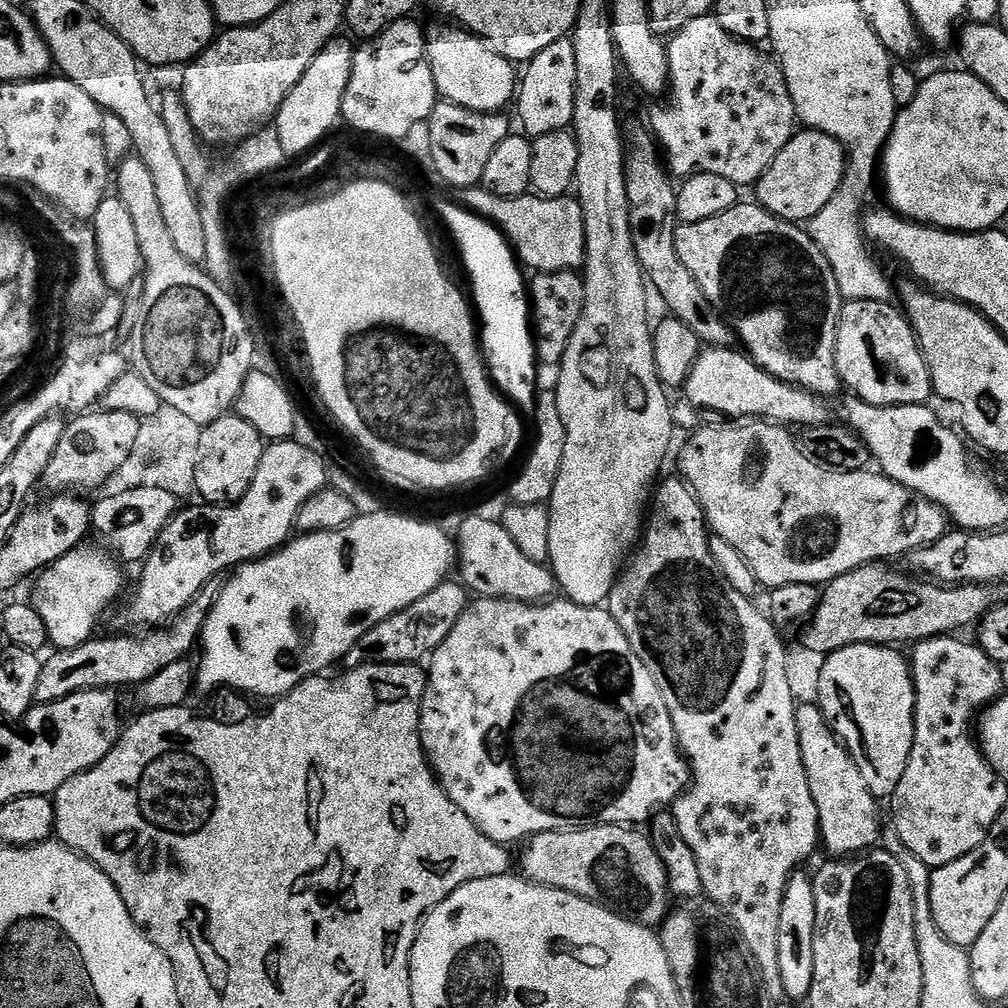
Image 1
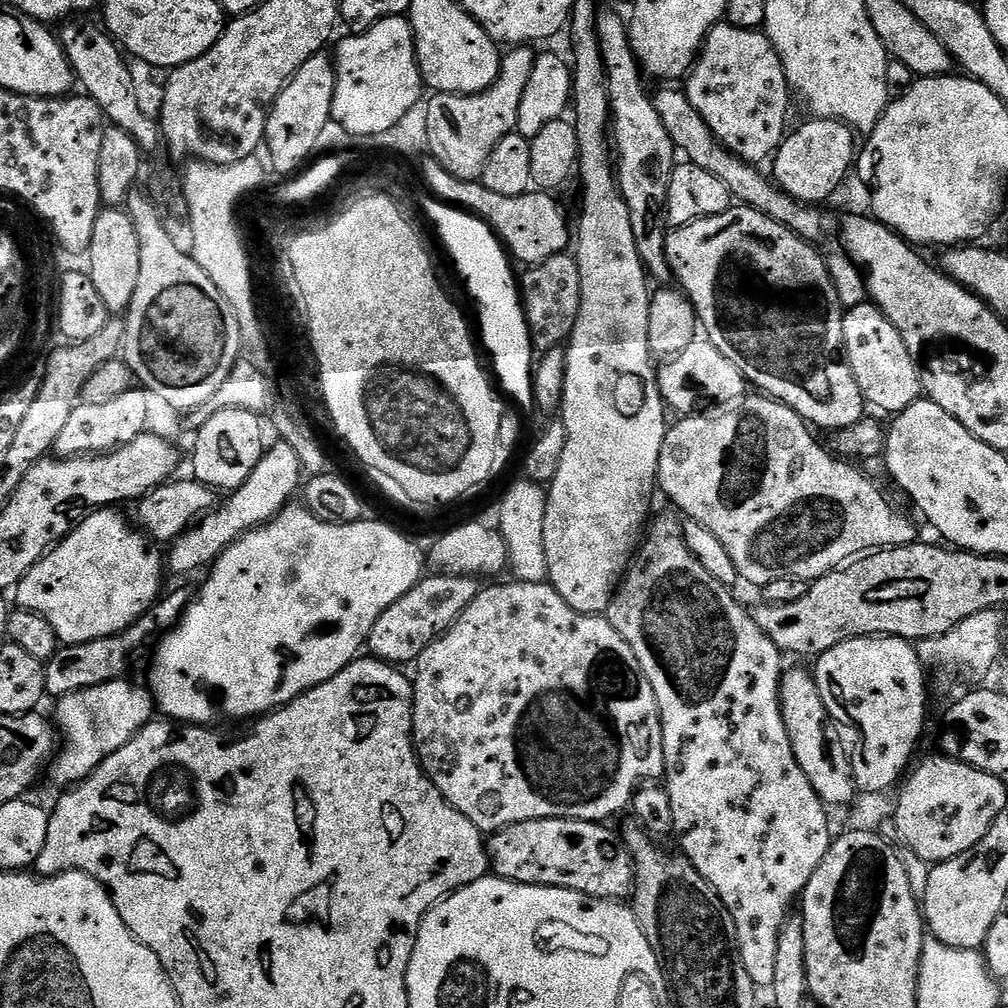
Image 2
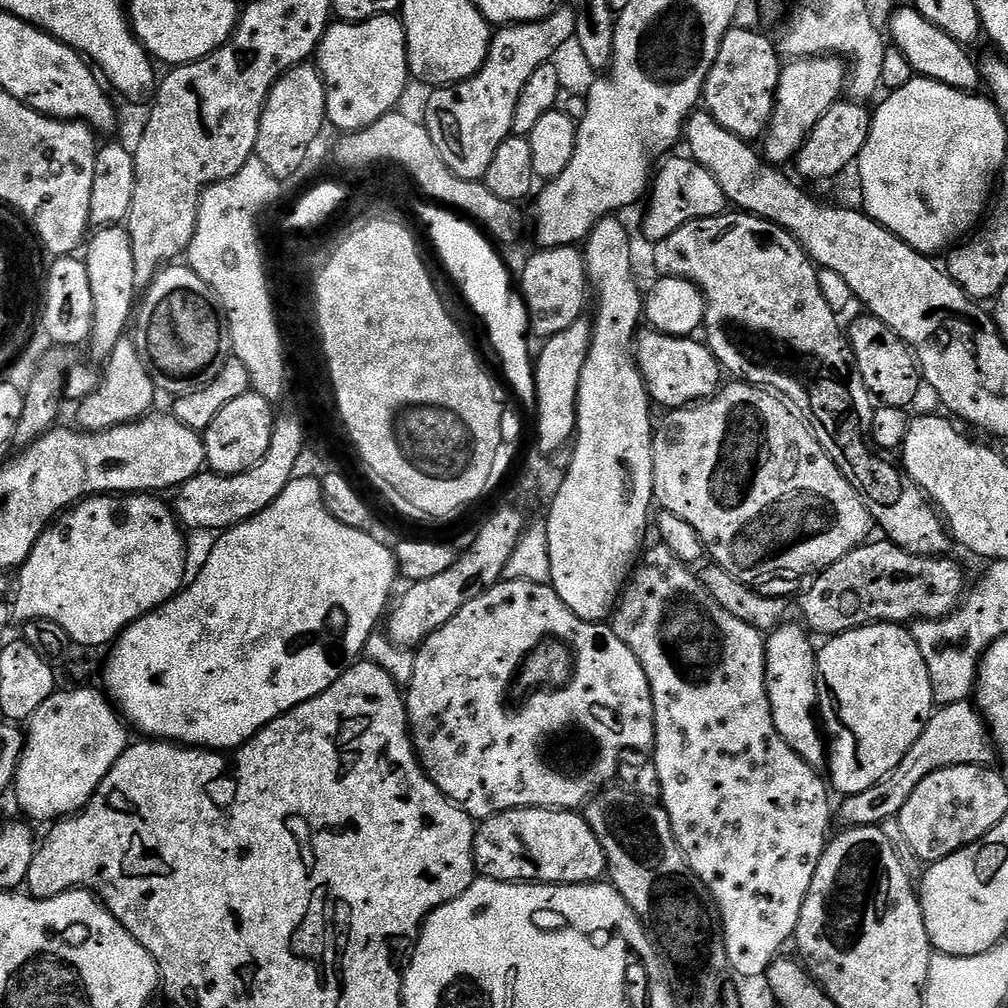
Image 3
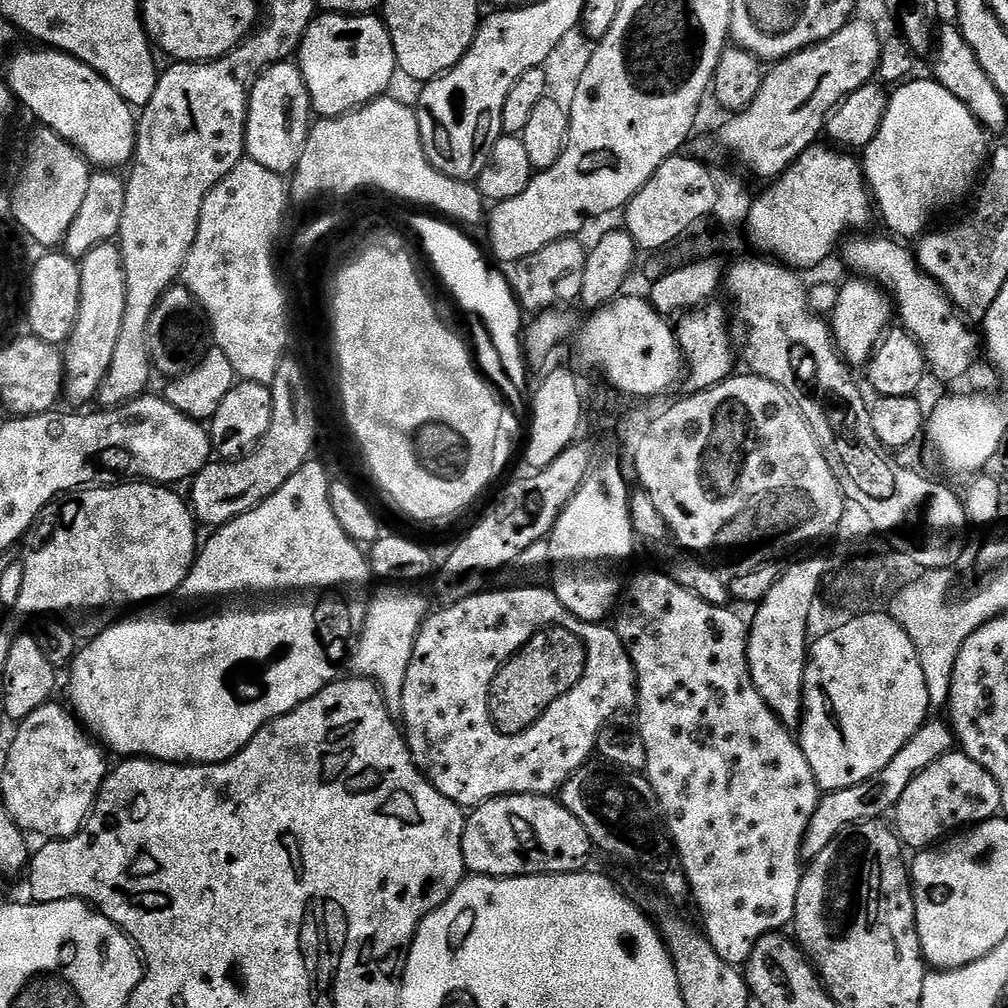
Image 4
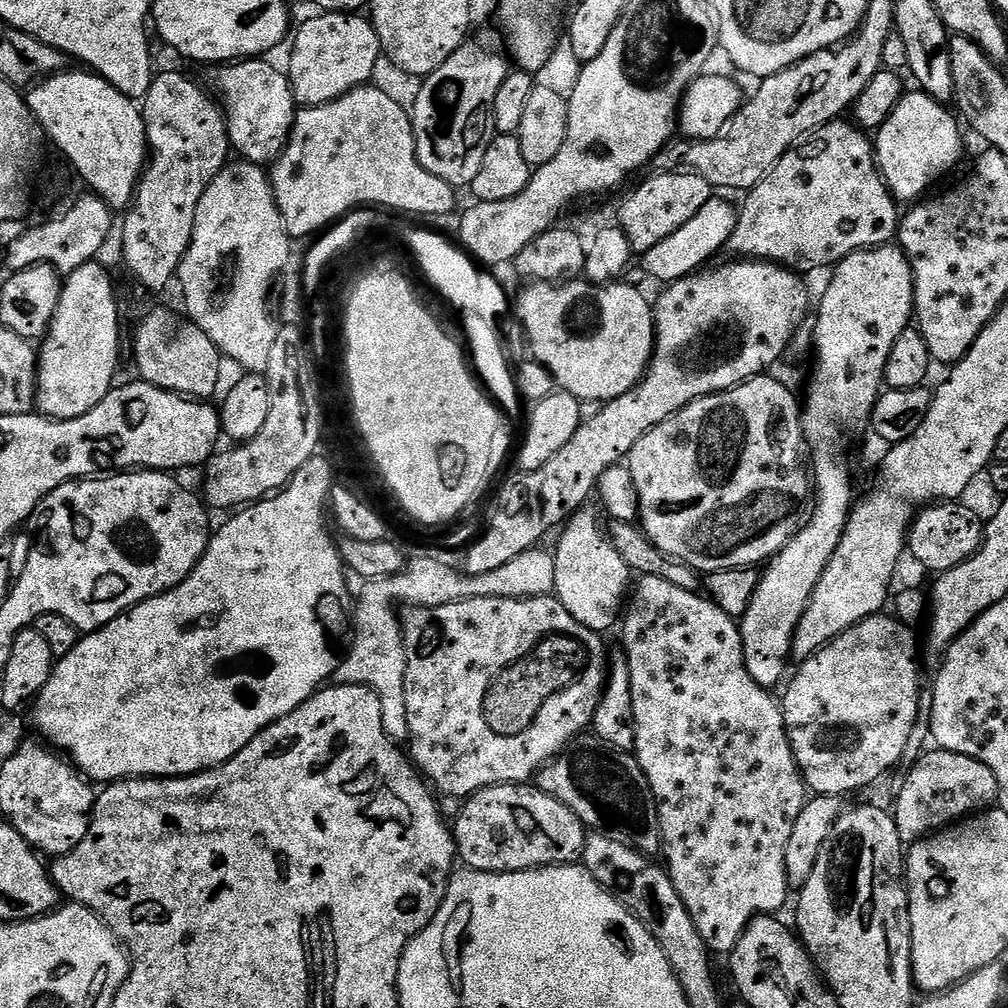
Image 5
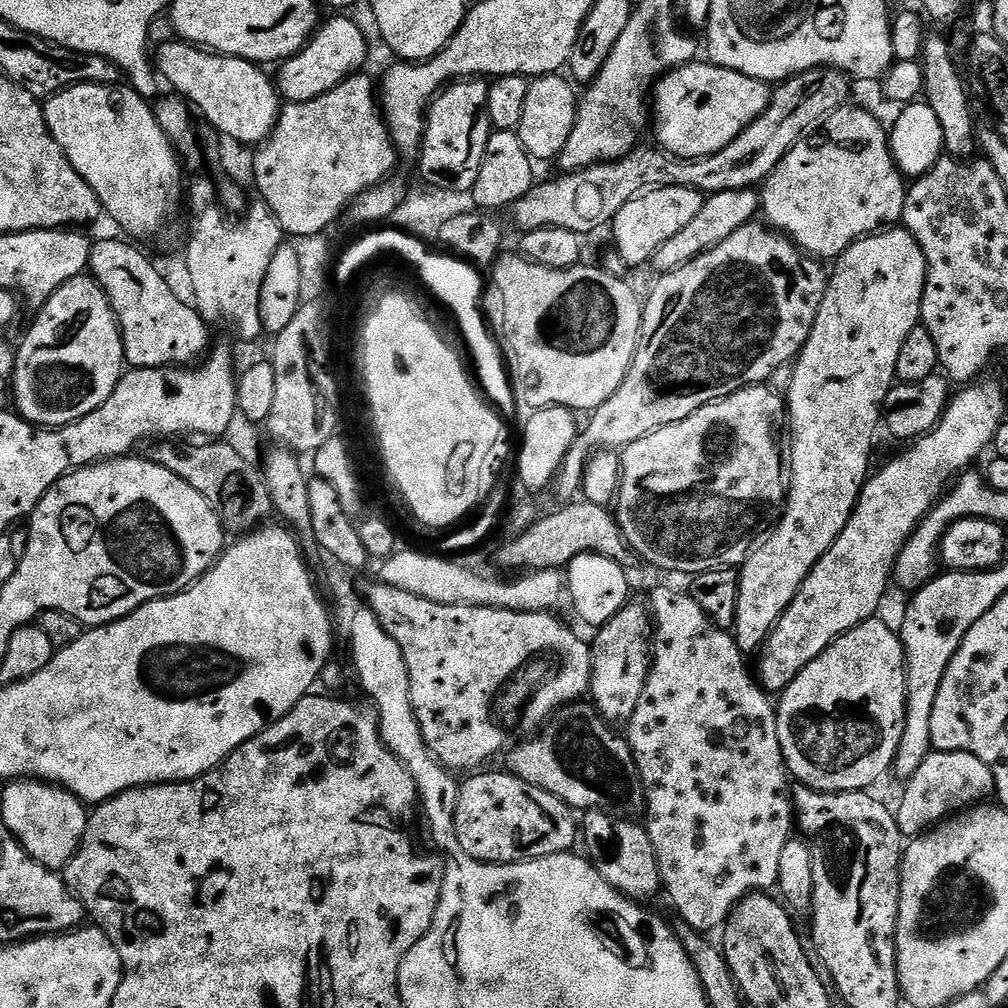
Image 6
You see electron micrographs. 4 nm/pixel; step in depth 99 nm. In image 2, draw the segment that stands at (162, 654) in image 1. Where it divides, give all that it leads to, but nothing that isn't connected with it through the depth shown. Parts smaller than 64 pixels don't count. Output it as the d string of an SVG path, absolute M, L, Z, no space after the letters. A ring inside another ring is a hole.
M180 588L170 595L167 593L161 597L142 619L136 620L125 632L90 643L61 647L56 656L45 667L47 678L45 691L50 696L59 698L80 689L88 689L90 686L108 684L112 680L121 679L127 673L125 670L130 656L153 635L154 638L157 634L173 630L191 601L191 591L188 592L186 589Z

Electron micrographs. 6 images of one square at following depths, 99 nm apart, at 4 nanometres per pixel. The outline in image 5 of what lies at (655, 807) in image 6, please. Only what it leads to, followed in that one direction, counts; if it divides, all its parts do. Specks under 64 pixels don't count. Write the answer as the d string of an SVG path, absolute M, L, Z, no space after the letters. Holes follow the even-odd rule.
M640 576L637 581L622 616L622 648L630 666L630 686L636 723L634 755L642 766L646 782L650 782L650 790L656 799L660 819L660 843L665 860L663 863L666 865L668 876L674 882L674 890L678 890L682 906L690 910L690 918L694 918L694 926L698 926L698 934L702 934L702 942L706 942L708 951L713 954L730 954L738 946L742 934L754 917L779 913L779 908L788 900L790 889L786 878L786 842L790 839L790 830L794 830L794 822L798 822L798 814L802 814L806 803L804 776L794 758L794 750L790 746L790 738L784 725L784 713L777 697L775 700L769 689L754 682L754 678L750 678L746 670L739 623L700 592L681 590L679 586L674 586L674 582L666 582L666 578L657 576Z

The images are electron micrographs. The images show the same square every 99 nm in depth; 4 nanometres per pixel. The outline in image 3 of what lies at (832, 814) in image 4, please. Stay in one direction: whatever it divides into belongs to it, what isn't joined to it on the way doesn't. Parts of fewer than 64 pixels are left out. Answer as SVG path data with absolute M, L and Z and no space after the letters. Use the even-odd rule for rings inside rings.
M963 700L957 704L945 704L937 707L926 722L926 726L922 730L918 742L914 742L914 746L910 746L906 758L902 758L902 762L889 776L882 778L874 786L870 786L870 790L862 790L862 794L854 794L847 797L843 801L844 805L841 808L839 805L839 819L841 816L845 820L843 823L848 826L880 826L885 823L883 820L895 821L900 815L902 806L906 806L910 794L914 794L914 790L930 774L934 774L943 768L988 766L993 763L991 760L994 760L992 737L988 731L987 724L984 722L984 717L980 715L980 710L976 707L975 703Z

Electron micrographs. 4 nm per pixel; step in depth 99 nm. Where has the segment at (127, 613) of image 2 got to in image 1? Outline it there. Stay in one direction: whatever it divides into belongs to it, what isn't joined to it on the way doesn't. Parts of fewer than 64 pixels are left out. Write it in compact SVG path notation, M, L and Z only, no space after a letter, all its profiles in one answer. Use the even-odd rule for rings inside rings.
M81 546L58 558L39 573L30 603L46 622L49 641L60 650L82 647L97 635L100 615L115 602L124 588L121 561L107 547Z

